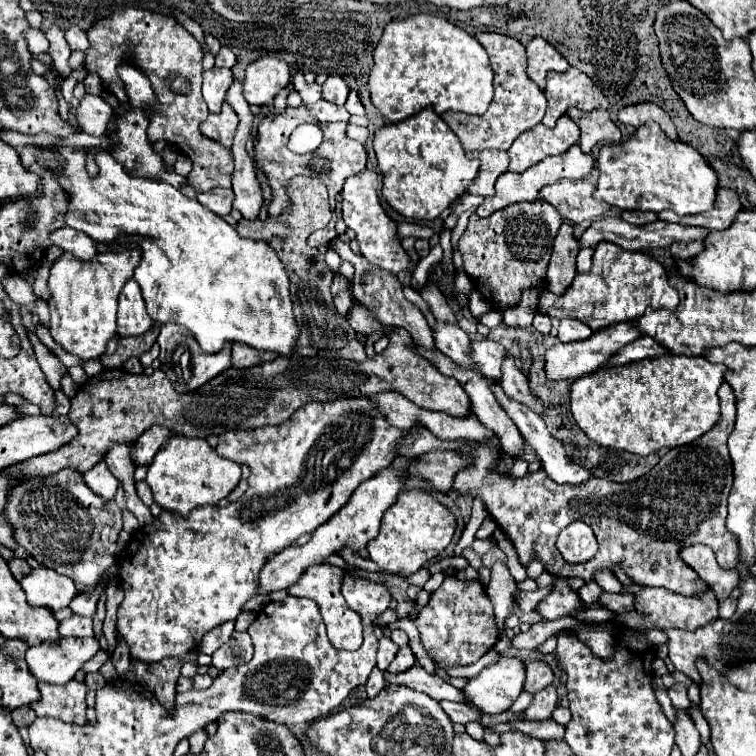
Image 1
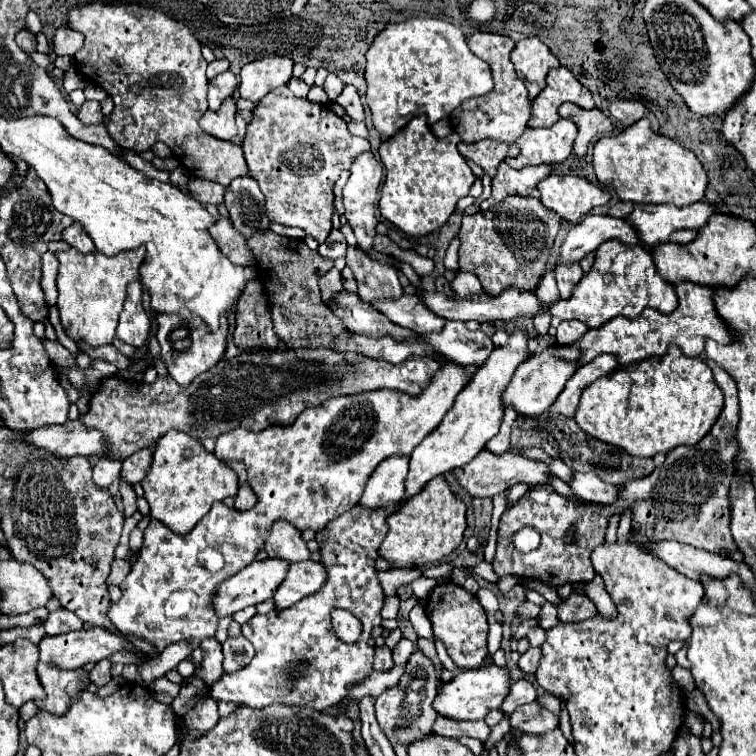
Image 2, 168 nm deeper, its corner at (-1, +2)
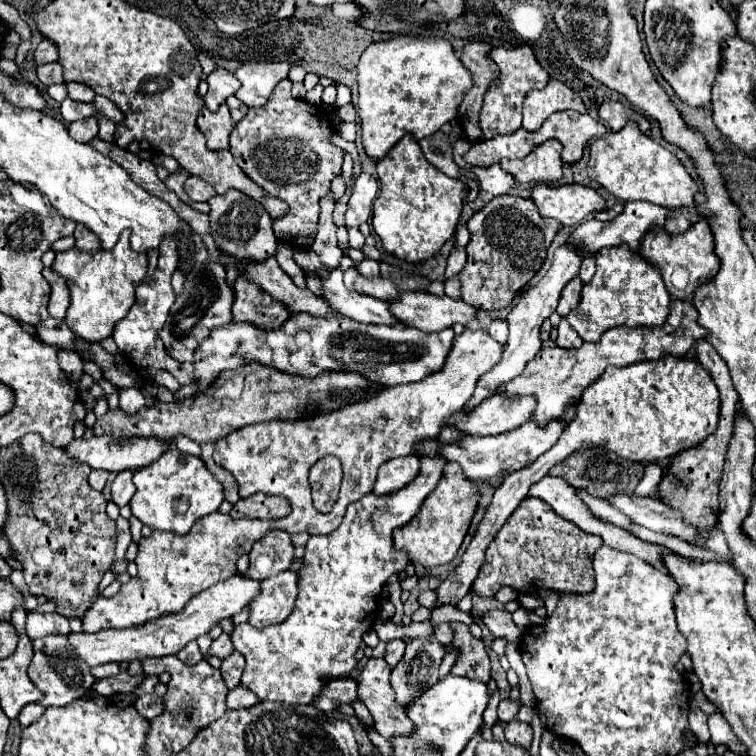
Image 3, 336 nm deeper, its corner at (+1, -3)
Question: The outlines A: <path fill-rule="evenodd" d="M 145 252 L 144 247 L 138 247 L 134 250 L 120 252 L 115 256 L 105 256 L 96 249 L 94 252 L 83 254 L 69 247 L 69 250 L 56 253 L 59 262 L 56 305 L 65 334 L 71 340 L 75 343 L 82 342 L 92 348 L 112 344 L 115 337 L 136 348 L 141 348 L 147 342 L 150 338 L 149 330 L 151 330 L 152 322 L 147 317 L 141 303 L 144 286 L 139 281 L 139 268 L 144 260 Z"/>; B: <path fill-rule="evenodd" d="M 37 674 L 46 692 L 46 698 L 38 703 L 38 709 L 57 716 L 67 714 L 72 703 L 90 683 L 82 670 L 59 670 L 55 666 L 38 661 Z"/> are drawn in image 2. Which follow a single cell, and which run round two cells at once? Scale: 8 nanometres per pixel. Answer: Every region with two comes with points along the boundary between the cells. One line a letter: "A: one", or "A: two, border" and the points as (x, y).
A: two, border (138, 280), (132, 281), (125, 289), (125, 299), (118, 315), (115, 329), (116, 336)
B: one

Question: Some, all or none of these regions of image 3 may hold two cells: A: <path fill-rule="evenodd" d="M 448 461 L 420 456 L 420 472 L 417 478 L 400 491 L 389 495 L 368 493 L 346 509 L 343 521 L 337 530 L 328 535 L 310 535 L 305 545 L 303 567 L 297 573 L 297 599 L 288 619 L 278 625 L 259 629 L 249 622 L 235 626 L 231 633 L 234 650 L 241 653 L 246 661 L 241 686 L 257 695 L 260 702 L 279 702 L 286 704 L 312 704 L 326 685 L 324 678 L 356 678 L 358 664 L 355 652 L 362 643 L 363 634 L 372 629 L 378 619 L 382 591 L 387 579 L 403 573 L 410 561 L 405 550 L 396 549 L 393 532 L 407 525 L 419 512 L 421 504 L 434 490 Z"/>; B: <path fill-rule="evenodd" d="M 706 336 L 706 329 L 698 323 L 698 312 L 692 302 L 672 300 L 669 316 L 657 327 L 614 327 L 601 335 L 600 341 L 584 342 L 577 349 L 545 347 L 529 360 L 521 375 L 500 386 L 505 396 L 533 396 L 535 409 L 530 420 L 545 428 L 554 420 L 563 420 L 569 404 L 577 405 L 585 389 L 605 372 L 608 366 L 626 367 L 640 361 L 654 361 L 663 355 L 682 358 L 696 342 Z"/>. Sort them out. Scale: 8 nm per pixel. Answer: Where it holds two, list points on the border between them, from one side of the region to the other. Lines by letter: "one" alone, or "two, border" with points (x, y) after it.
A: one
B: one

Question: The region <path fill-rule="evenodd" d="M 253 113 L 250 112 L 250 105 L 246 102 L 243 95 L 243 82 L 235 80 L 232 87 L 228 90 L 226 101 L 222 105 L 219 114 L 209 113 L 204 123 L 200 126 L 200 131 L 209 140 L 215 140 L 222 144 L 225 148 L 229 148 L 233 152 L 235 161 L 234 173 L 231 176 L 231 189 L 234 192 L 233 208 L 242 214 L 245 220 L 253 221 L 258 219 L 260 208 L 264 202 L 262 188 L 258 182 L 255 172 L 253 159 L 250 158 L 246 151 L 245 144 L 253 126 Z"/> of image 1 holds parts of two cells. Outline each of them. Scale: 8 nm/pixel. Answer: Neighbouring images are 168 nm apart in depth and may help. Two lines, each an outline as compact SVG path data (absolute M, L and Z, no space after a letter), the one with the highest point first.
M235 80L233 82L232 87L227 93L226 103L230 104L230 107L239 118L236 135L233 138L233 144L231 147L235 161L234 173L232 173L231 176L231 189L234 192L233 208L236 208L245 220L253 221L258 219L264 198L262 195L262 188L260 188L260 182L258 182L256 177L253 159L250 158L245 148L245 144L251 132L251 126L253 126L253 113L250 112L250 105L246 102L246 99L244 99L242 81L239 82L238 80Z
M224 101L221 112L219 114L209 113L204 123L201 124L200 131L209 140L215 140L225 148L231 149L238 123L238 116L230 104Z

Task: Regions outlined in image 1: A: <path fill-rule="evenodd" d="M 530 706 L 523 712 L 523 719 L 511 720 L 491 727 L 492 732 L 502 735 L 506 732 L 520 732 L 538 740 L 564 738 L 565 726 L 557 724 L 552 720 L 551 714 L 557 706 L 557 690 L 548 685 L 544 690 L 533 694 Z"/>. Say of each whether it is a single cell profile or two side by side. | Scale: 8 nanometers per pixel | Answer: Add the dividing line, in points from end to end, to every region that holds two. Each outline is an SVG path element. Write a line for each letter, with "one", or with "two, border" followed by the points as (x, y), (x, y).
A: two, border (523, 719), (539, 721), (550, 719)

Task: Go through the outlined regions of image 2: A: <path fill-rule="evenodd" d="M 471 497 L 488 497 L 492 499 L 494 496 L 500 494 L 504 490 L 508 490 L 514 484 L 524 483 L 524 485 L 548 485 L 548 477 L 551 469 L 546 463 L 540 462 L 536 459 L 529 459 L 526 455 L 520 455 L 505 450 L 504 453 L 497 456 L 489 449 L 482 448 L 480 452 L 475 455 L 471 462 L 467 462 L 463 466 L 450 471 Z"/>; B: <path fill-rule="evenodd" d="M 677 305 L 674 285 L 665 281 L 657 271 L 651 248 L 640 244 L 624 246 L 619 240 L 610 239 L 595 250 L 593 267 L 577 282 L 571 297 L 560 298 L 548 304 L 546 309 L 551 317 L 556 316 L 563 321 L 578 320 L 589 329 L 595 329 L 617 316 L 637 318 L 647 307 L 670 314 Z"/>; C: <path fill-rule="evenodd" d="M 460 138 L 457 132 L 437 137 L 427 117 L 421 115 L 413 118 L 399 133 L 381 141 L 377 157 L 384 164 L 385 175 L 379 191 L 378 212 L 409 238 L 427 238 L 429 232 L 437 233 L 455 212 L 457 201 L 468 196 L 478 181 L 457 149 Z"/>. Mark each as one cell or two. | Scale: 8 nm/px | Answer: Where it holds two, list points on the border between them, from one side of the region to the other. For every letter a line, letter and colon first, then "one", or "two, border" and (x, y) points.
A: one
B: one
C: one

